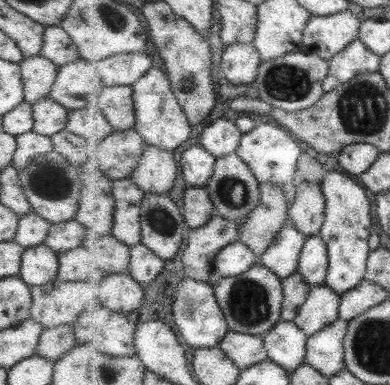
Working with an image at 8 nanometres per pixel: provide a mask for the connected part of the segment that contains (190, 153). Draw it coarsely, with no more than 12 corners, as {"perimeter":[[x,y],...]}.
{"perimeter":[[193,145],[180,158],[183,183],[205,187],[214,175],[217,157]]}

